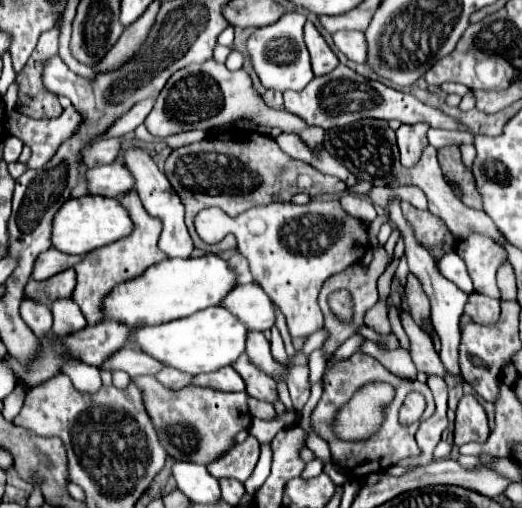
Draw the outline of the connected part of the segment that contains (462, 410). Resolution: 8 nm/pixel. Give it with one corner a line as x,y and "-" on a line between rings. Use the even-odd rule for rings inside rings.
465,394
459,400
455,414
453,440
455,446
460,447
468,442
487,442
491,432
487,412
473,394

